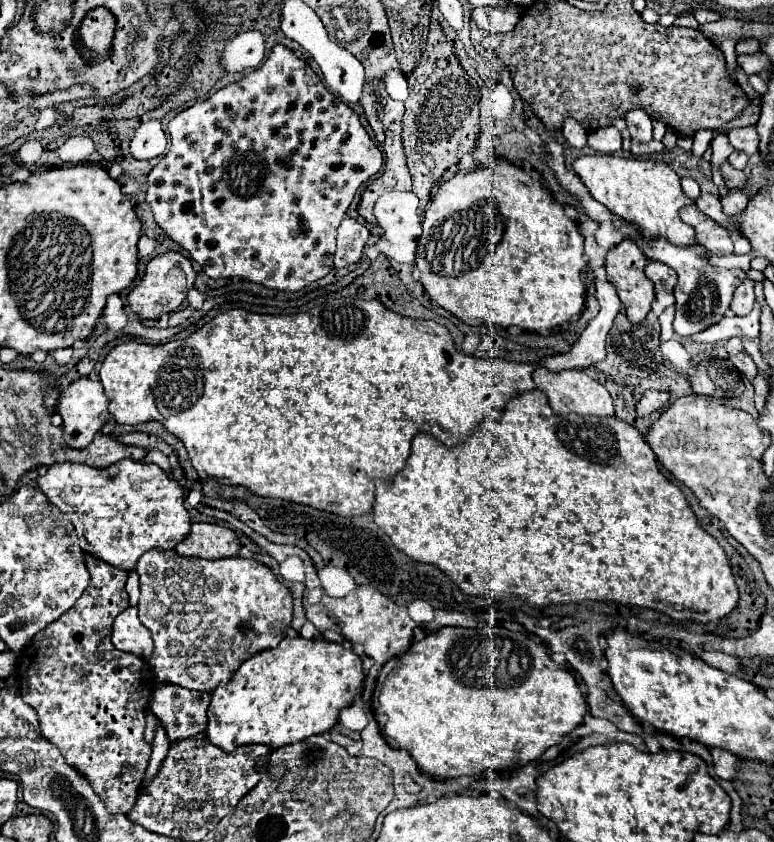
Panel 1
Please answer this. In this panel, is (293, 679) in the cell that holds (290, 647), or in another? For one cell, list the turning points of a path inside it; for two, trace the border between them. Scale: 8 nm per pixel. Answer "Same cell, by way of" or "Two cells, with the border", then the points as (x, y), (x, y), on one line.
Same cell, by way of (288, 664)

